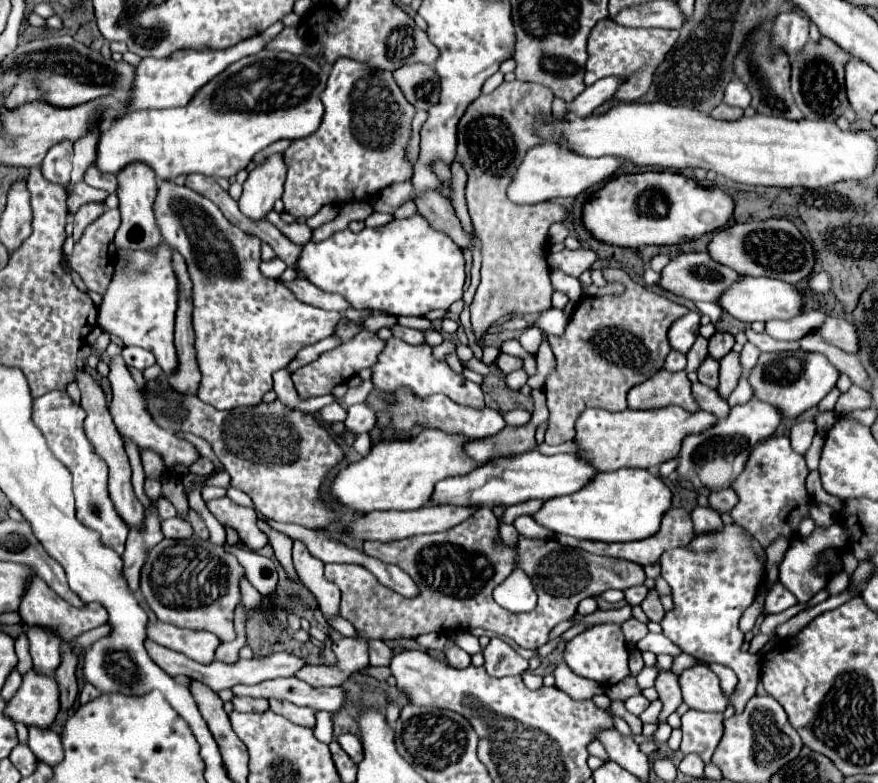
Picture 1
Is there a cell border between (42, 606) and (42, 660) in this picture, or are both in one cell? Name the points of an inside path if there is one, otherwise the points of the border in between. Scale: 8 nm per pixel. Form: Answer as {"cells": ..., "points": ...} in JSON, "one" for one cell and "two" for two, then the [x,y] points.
{"cells":"two","points":[[29,627],[40,627],[41,629],[46,629],[47,631],[53,633],[53,635],[56,635],[62,642]]}

